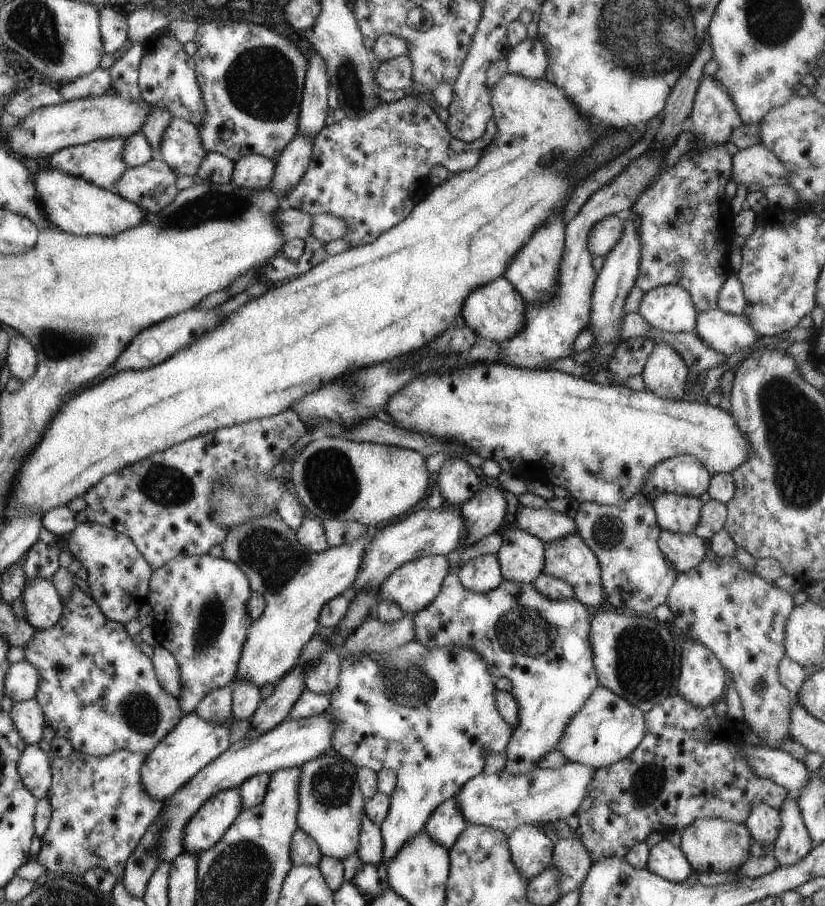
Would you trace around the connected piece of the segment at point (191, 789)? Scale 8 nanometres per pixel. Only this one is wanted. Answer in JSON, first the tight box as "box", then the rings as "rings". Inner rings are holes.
{"box":[157,712,333,862],"rings":[[[323,712],[315,716],[299,719],[283,719],[275,728],[259,734],[257,738],[239,739],[231,743],[217,758],[208,762],[193,778],[185,781],[171,798],[163,800],[159,818],[165,820],[161,826],[161,842],[157,849],[159,861],[171,862],[178,854],[183,853],[183,830],[187,820],[199,810],[209,797],[217,792],[238,788],[247,778],[256,774],[267,773],[302,765],[304,762],[331,752],[331,732],[333,722],[331,714]]]}

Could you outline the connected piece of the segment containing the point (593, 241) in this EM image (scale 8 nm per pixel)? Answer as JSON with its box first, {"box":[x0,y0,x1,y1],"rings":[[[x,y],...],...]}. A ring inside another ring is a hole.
{"box":[587,215,623,257],"rings":[[[618,215],[607,216],[595,222],[587,234],[587,250],[592,256],[604,257],[621,238],[623,234],[622,217]]]}

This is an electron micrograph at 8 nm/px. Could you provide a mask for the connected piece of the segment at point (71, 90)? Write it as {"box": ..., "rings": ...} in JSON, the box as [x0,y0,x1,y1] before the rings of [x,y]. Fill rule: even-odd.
{"box":[55,67,110,101],"rings":[[[97,67],[85,76],[58,84],[55,89],[64,101],[68,101],[89,98],[89,96],[101,96],[110,87],[109,71]]]}

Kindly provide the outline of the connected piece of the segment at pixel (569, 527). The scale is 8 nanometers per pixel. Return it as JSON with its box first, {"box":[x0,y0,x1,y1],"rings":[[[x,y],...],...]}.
{"box":[514,507,576,542],"rings":[[[522,507],[514,517],[519,530],[539,538],[541,542],[551,542],[555,538],[576,532],[572,518],[548,507]]]}

